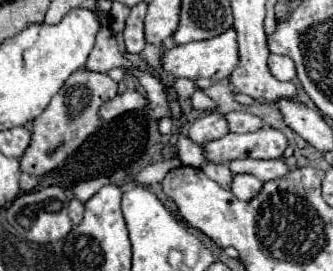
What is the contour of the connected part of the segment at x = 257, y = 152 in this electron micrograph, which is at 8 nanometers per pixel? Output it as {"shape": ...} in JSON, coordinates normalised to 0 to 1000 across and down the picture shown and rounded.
{"shape":[[[784,469],[760,491],[682,491],[652,520],[628,520],[616,535],[622,587],[640,601],[676,601],[688,587],[838,587],[862,550],[862,506],[820,476]]]}

